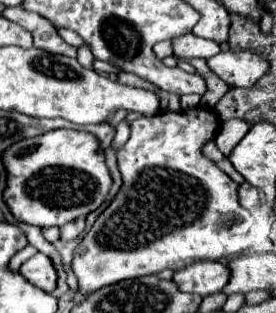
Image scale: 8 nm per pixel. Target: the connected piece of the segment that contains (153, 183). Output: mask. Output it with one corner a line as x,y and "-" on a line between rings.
203,108
163,112
161,116
145,116
131,122
131,138
119,150
123,186
75,250
73,272
83,296
127,278
155,274
165,268
179,270
197,260
221,260
247,252
253,246
255,220
237,200
237,182
201,154
201,146
215,138
219,128
221,120
217,114

